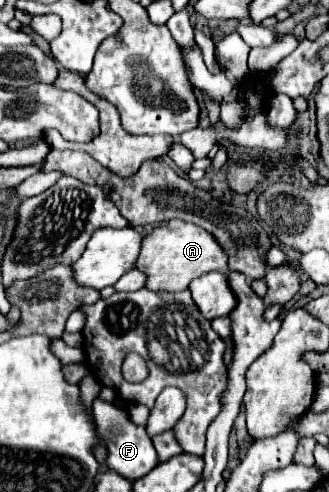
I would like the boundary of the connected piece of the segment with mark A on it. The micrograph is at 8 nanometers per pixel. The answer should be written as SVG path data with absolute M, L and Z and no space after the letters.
M172 220L172 228L162 224L142 238L136 268L146 274L146 290L180 292L186 290L188 284L202 274L208 274L212 270L222 274L228 272L228 258L210 232L184 220Z

